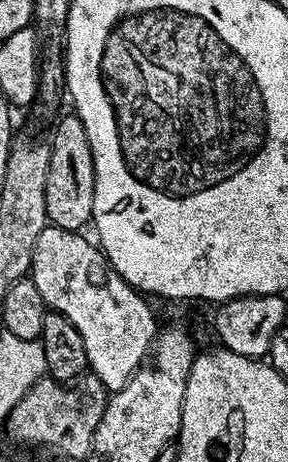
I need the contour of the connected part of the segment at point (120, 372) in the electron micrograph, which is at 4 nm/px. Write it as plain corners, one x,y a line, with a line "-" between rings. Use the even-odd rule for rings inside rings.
47,224
36,240
28,277
34,281
36,288
40,288
40,296
44,296
47,308
72,320
76,332
80,332
84,339
84,352
88,352
86,365
89,373
101,380
107,391
113,392
124,388
124,384
128,384
128,380
138,371
139,366
147,361
160,326
159,323
154,323
154,314
146,303
149,301
111,268
101,249
91,239
90,243
84,235
85,233
76,230
65,230

